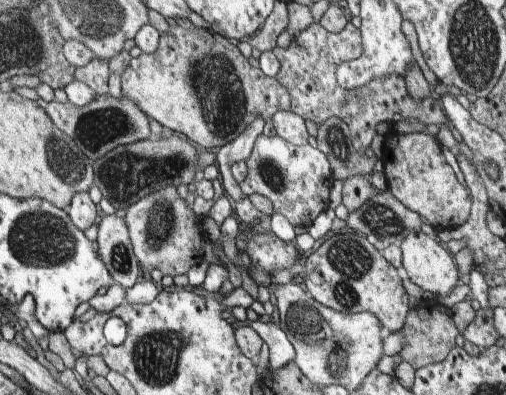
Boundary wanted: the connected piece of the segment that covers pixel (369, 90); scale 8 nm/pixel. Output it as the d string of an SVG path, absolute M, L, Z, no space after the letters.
M313 22L296 38L293 37L289 47L275 46L271 50L279 60L279 71L275 78L287 87L291 95L291 111L303 119L315 121L320 126L325 120L336 117L342 119L349 127L350 144L363 156L376 135L375 127L386 121L392 124L393 115L411 121L419 120L426 125L446 125L453 130L446 118L446 113L434 95L426 97L425 102L417 103L406 88L406 81L401 74L387 74L373 78L369 83L355 89L342 88L336 80L336 69L343 62L350 62L362 56L364 52L363 37L360 29L349 22L343 31L331 33L321 22Z

